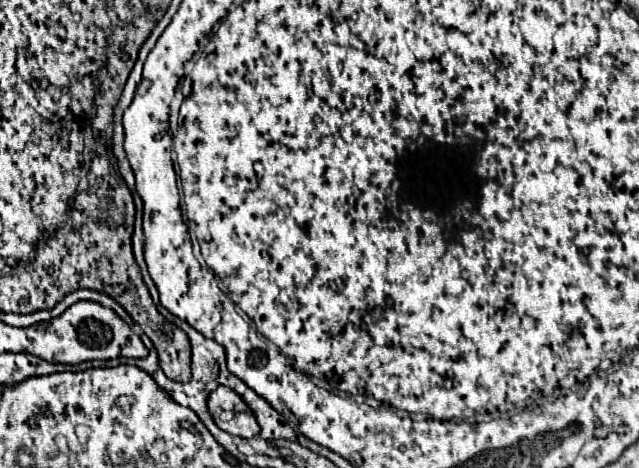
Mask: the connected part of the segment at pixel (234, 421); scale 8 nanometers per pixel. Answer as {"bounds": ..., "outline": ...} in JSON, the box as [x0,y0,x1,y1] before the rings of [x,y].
{"bounds":[206,385,260,439],"outline":[[[220,385],[210,393],[206,403],[214,423],[222,431],[244,439],[256,437],[260,433],[260,425],[256,423],[256,417],[252,415],[250,407],[232,389]]]}

